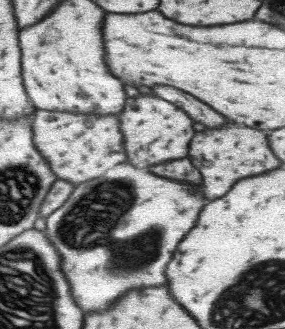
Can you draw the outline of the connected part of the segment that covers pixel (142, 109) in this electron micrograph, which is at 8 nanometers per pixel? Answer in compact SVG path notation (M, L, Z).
M155 95L127 97L119 113L119 129L125 139L129 163L135 167L145 167L145 165L155 165L155 163L187 157L187 145L193 137L191 119L181 109L177 109L175 105Z

